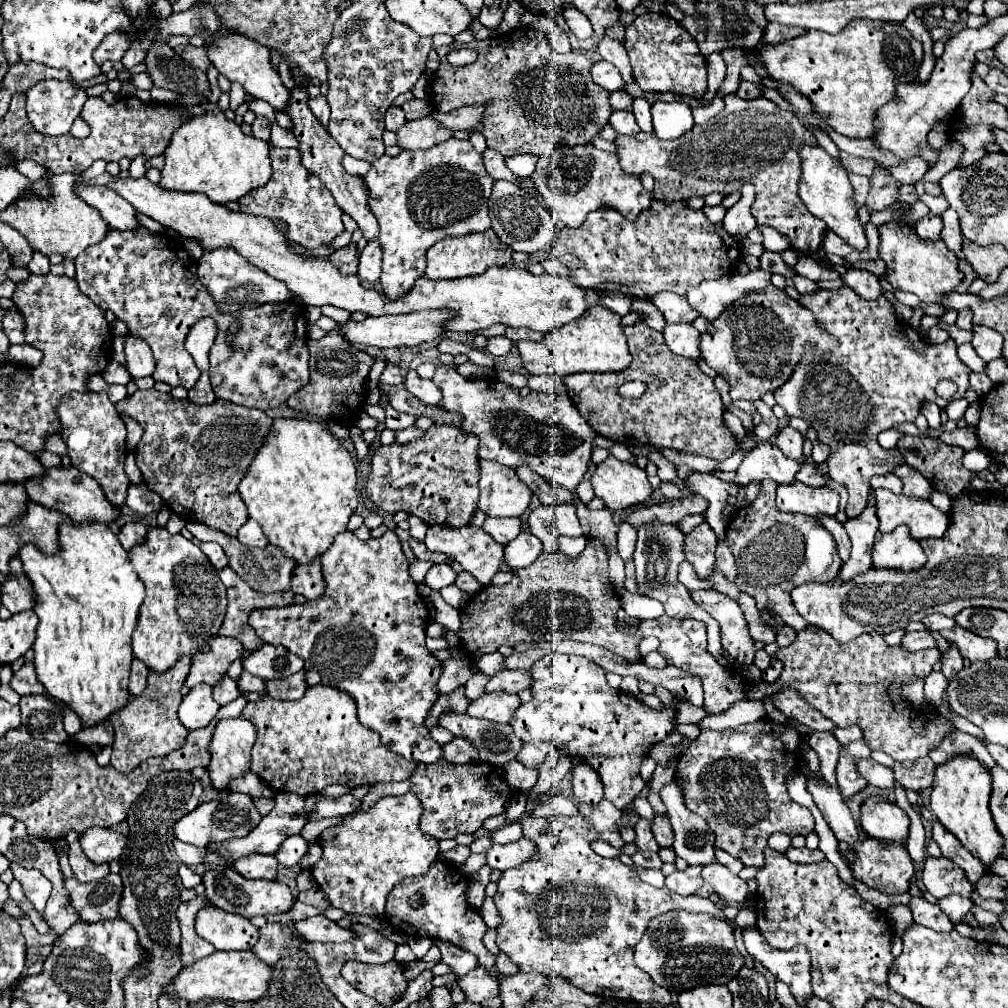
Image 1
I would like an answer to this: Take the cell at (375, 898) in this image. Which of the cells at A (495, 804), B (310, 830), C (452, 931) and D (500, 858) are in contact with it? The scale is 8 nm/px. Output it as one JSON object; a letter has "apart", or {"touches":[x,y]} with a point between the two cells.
{"A":{"touches":[420,818]},"B":{"touches":[329,826]},"C":{"touches":[401,880]},"D":"apart"}

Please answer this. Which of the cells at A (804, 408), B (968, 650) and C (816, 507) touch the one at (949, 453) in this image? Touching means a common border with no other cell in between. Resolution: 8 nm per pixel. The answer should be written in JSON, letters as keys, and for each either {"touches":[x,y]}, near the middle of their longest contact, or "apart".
{"A":{"touches":[901,454]},"B":"apart","C":"apart"}

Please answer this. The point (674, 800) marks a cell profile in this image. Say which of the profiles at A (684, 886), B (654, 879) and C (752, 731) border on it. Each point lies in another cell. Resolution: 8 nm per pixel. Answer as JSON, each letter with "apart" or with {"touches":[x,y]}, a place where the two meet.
{"A":{"touches":[694,865]},"B":"apart","C":{"touches":[695,811]}}

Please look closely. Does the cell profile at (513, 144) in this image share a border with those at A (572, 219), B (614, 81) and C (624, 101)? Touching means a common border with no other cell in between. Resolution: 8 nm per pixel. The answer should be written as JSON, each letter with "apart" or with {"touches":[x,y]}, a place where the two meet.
{"A":{"touches":[562,149]},"B":{"touches":[595,82]},"C":{"touches":[609,102]}}

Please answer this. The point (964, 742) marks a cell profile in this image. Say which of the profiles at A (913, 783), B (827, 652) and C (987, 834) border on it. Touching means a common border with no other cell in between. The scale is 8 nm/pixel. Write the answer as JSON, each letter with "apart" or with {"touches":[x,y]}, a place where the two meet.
{"A":{"touches":[932,760]},"B":{"touches":[940,741]},"C":{"touches":[967,755]}}

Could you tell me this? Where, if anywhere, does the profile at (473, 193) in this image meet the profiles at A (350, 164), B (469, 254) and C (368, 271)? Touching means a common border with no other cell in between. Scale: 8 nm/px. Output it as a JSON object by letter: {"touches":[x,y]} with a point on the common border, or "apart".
{"A":{"touches":[368,170]},"B":{"touches":[444,238]},"C":{"touches":[382,258]}}

